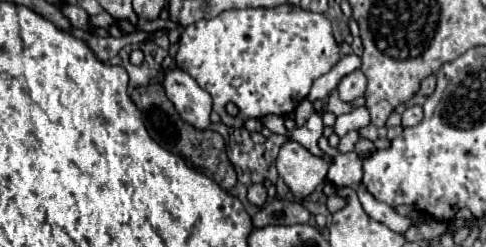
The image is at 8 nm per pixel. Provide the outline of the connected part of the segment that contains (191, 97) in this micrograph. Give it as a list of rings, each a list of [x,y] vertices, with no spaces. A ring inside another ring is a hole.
[[[169,69],[163,77],[163,87],[171,103],[175,105],[177,113],[197,129],[209,127],[209,115],[211,115],[211,95],[197,85],[197,81],[181,71],[181,69]]]

